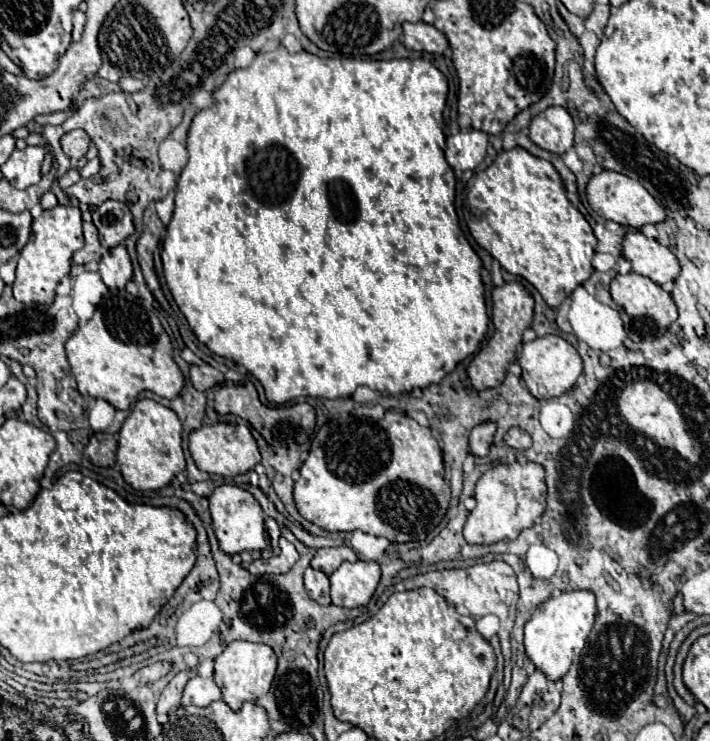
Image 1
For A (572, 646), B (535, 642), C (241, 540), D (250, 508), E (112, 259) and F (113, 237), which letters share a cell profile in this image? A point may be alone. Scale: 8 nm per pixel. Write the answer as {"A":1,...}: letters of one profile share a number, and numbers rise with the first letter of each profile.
{"A":1,"B":1,"C":2,"D":2,"E":3,"F":4}

